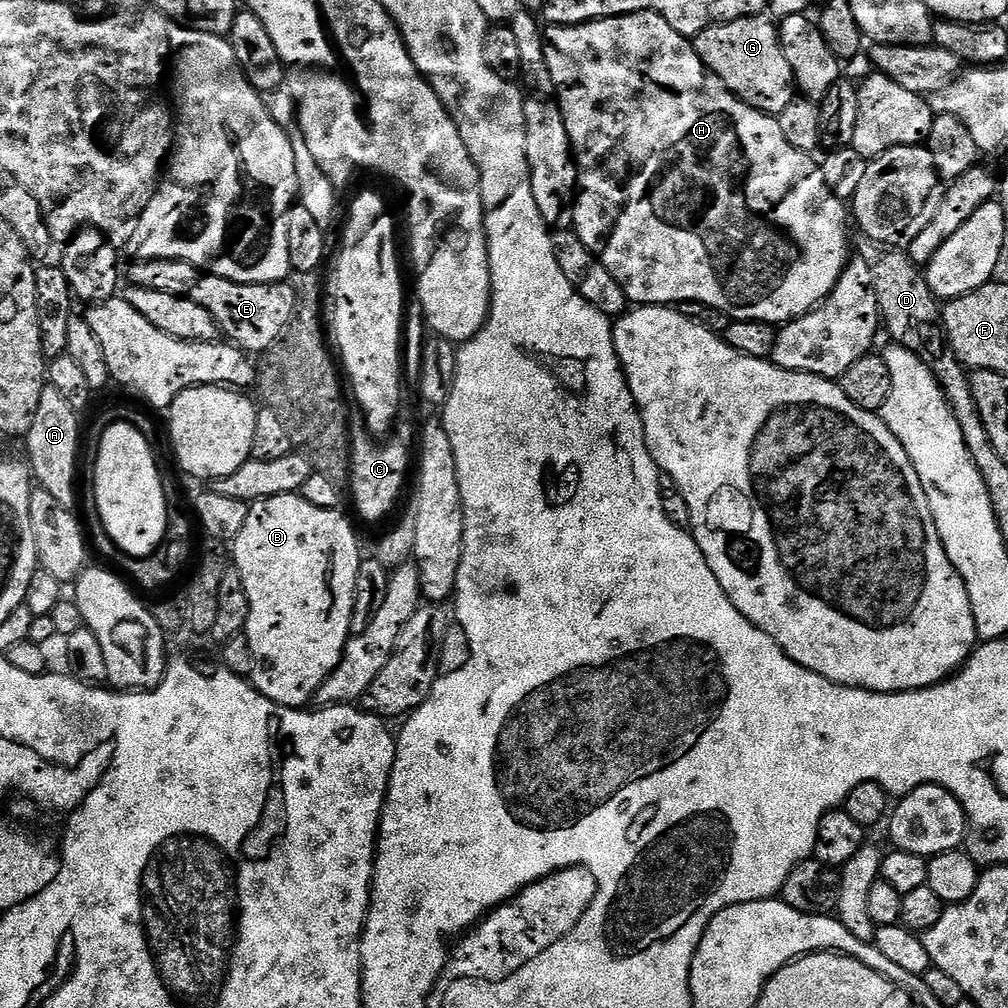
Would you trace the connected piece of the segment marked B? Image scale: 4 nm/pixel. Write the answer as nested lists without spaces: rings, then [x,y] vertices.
[[[295,492],[262,498],[248,505],[246,523],[238,538],[230,544],[231,563],[242,578],[242,586],[250,602],[246,629],[250,650],[262,672],[264,668],[268,675],[268,680],[255,681],[256,689],[274,703],[287,708],[303,709],[313,703],[316,691],[338,666],[344,656],[344,647],[353,635],[354,594],[362,544],[360,548],[351,522],[342,513],[335,508],[322,510],[318,506],[310,506],[304,496]]]

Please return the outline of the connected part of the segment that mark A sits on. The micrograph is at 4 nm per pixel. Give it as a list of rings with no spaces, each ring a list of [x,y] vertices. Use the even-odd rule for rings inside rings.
[[[45,383],[42,398],[38,398],[38,410],[30,426],[27,463],[30,465],[35,483],[45,488],[62,506],[75,509],[76,505],[76,455],[80,452],[81,417],[70,407],[70,402],[54,386]]]

